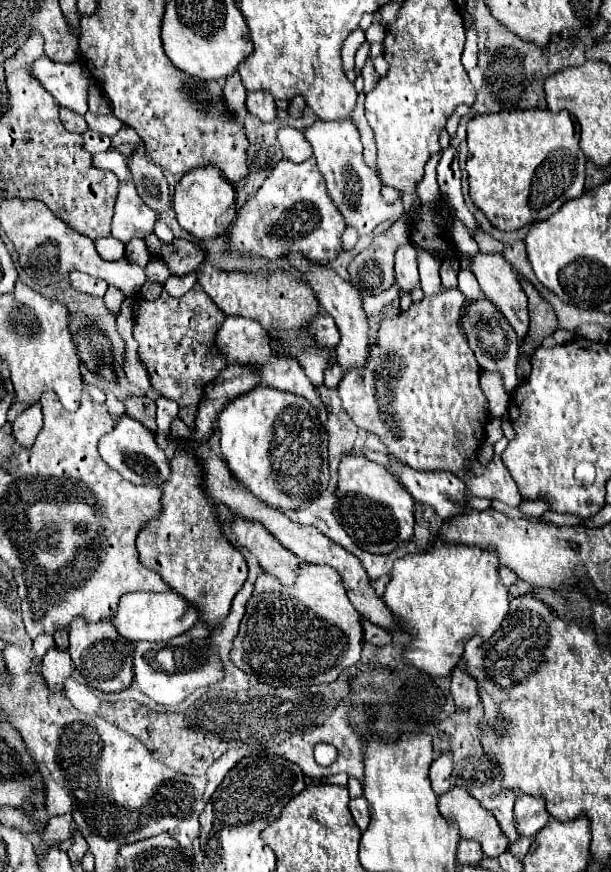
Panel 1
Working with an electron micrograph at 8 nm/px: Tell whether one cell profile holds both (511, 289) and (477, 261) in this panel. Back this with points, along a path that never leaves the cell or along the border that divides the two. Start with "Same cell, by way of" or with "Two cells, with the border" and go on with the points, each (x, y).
Same cell, by way of (487, 265)

